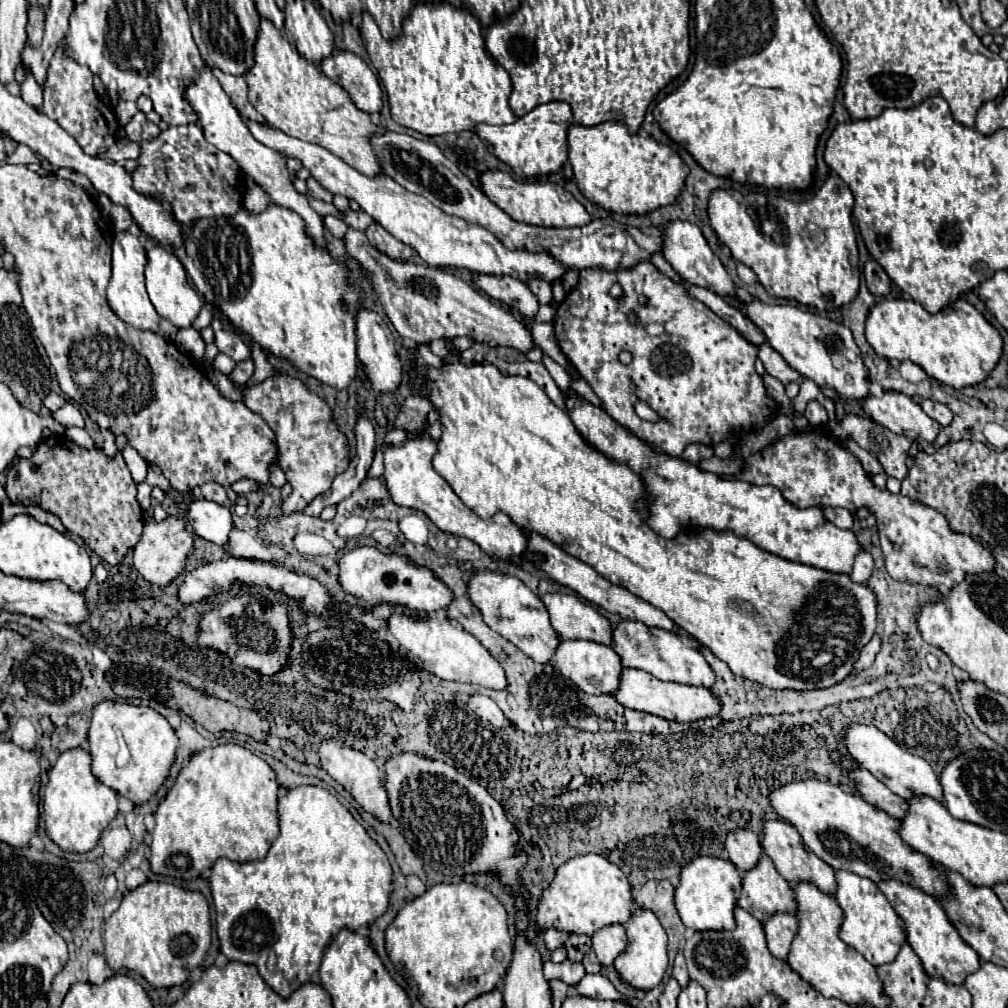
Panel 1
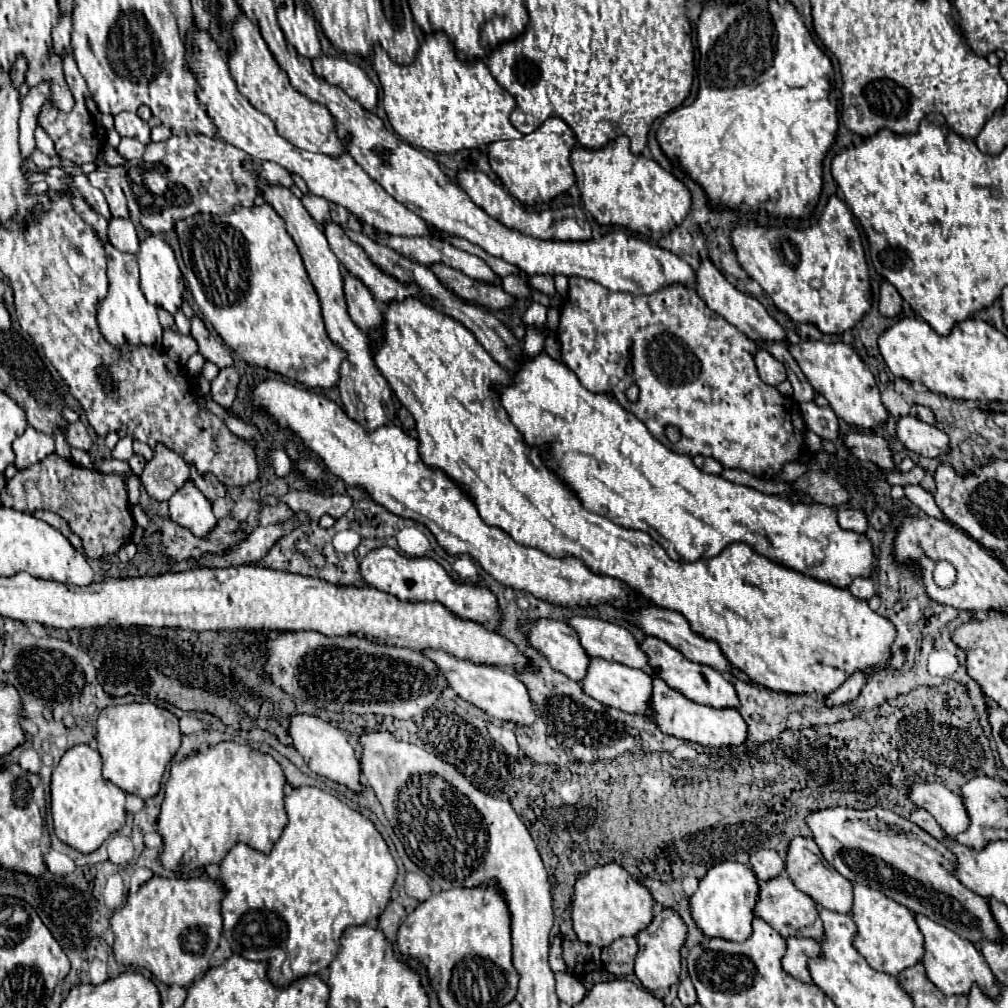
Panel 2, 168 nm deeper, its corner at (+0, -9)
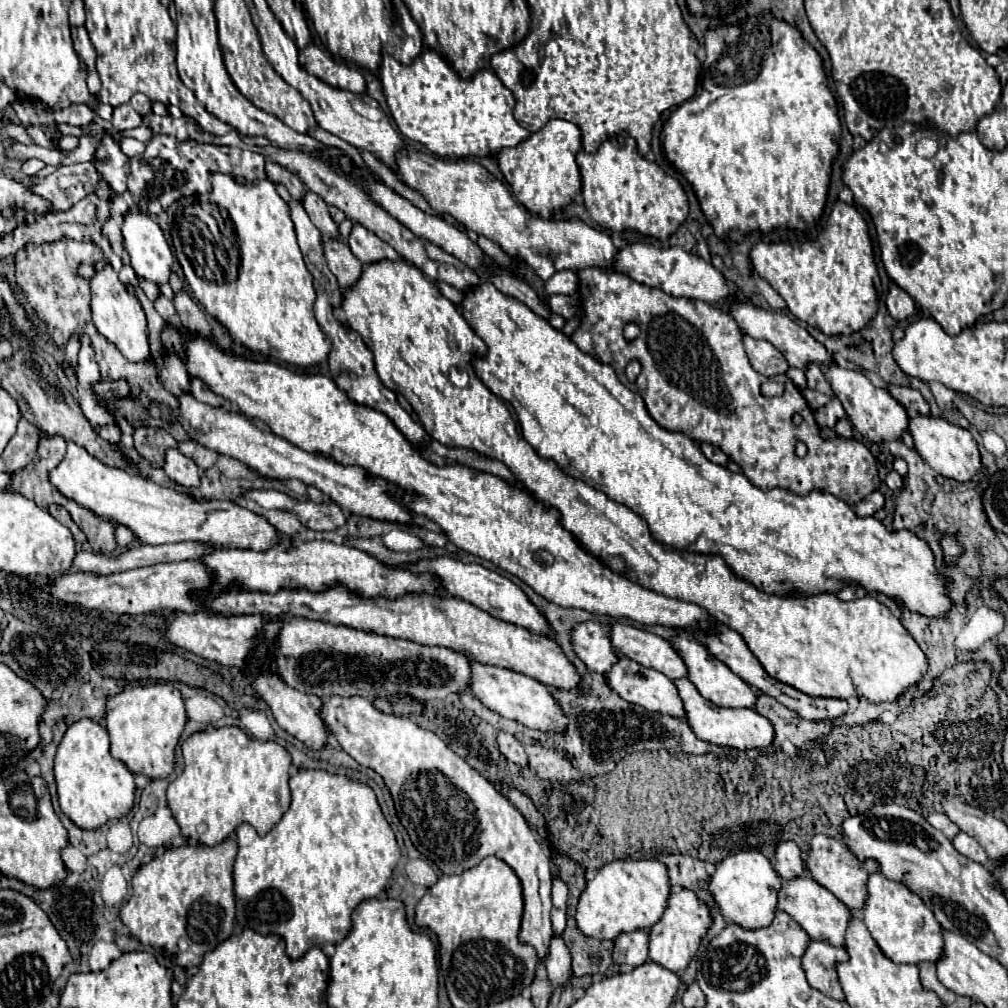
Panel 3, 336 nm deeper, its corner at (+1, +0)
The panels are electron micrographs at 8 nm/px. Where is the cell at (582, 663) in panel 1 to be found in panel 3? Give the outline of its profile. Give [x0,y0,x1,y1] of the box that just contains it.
[607,657,685,719]

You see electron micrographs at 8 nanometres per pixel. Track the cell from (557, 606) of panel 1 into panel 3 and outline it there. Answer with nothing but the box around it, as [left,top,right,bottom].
[611,623,687,679]

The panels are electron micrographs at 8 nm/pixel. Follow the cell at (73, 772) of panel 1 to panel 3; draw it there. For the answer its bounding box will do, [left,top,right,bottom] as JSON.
[55,719,135,829]

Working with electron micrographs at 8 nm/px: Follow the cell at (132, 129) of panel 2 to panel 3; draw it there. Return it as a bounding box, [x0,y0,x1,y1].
[111,103,143,131]

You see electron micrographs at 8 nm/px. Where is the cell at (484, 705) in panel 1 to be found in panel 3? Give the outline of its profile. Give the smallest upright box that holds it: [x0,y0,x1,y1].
[497,731,527,767]

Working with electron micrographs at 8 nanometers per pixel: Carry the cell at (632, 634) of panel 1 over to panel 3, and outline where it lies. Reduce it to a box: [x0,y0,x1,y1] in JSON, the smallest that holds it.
[673,635,757,709]

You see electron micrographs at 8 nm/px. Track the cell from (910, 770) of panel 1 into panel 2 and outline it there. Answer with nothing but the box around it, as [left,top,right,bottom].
[910,782,970,836]

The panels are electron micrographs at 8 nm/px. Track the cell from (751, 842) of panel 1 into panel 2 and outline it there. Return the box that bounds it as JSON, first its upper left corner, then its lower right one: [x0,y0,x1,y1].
[750,850,784,880]

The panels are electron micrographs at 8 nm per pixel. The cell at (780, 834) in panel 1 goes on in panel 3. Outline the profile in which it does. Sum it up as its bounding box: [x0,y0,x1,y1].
[807,835,879,911]

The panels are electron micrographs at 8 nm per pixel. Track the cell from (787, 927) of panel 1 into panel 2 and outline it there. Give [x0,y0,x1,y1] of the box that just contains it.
[782,936,820,984]

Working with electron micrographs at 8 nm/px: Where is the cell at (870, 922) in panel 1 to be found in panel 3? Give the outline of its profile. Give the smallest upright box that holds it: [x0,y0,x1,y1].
[863,873,943,963]

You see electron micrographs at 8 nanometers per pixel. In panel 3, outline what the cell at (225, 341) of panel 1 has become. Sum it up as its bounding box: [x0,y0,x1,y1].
[171,291,211,337]

